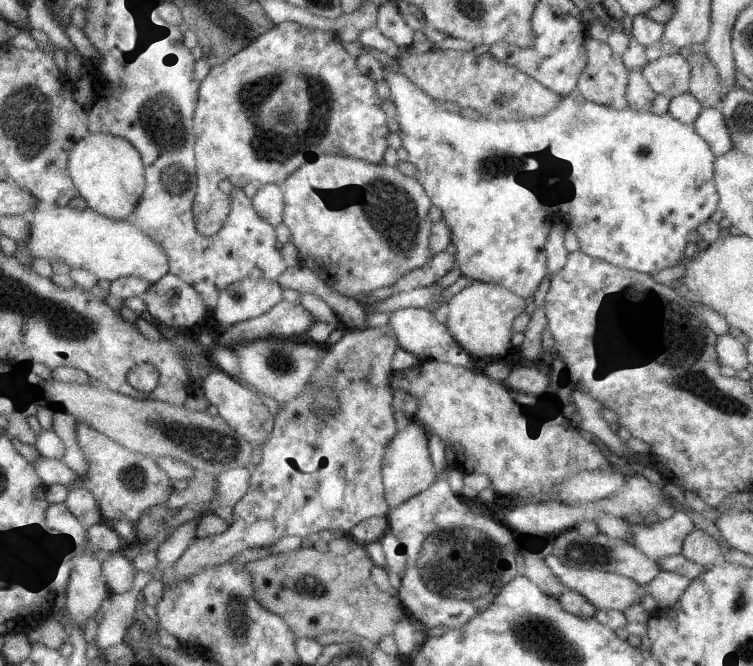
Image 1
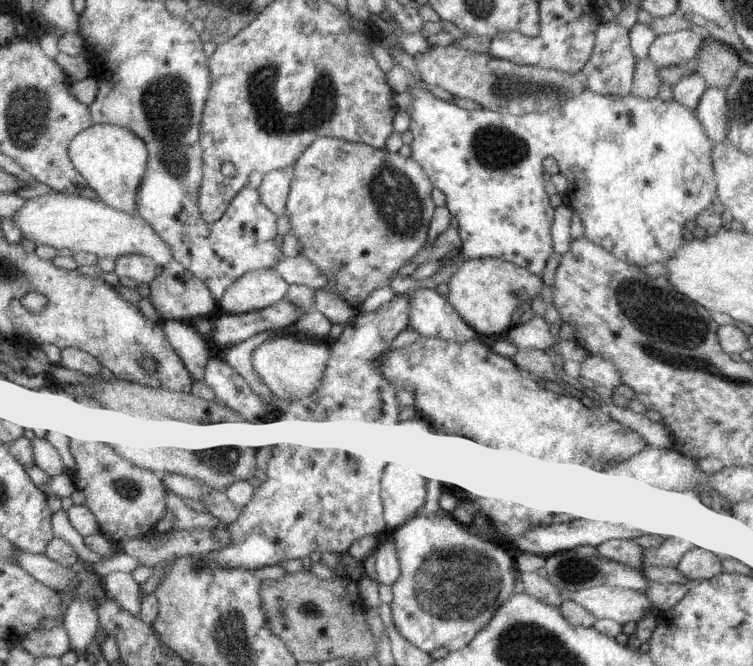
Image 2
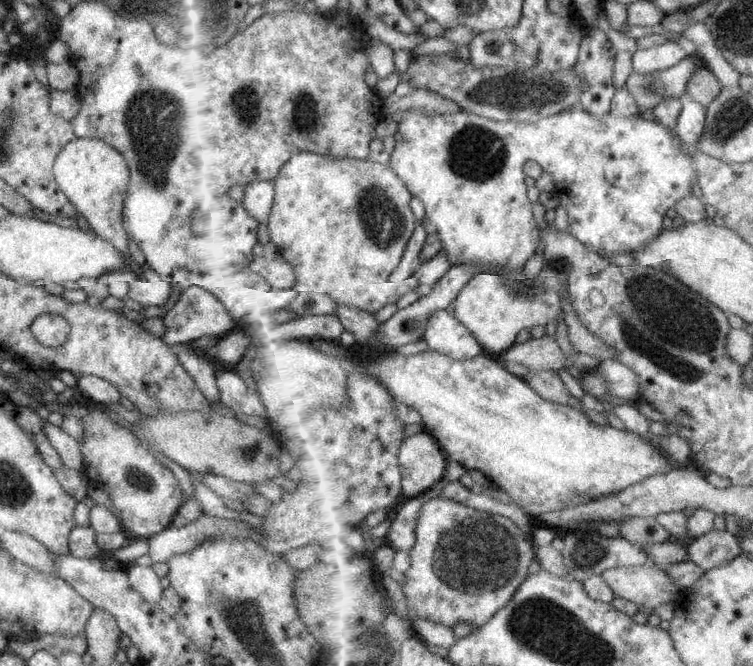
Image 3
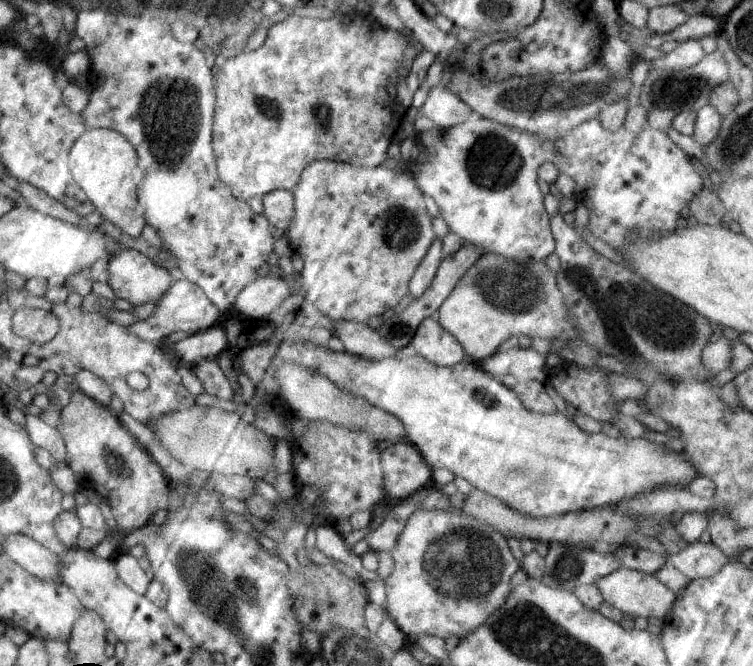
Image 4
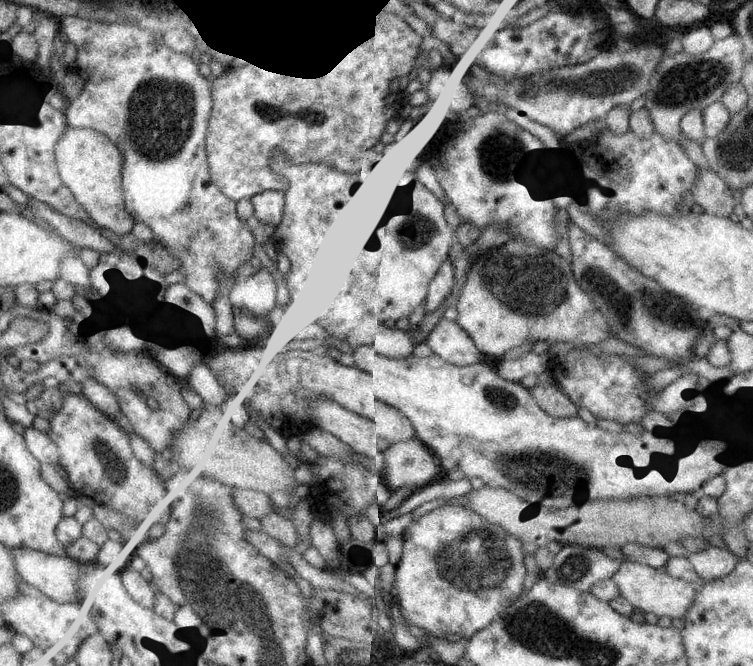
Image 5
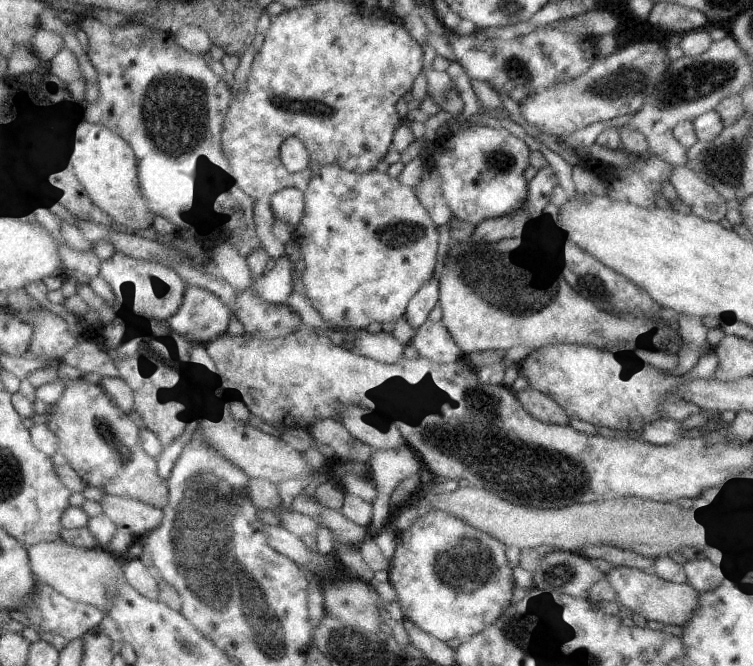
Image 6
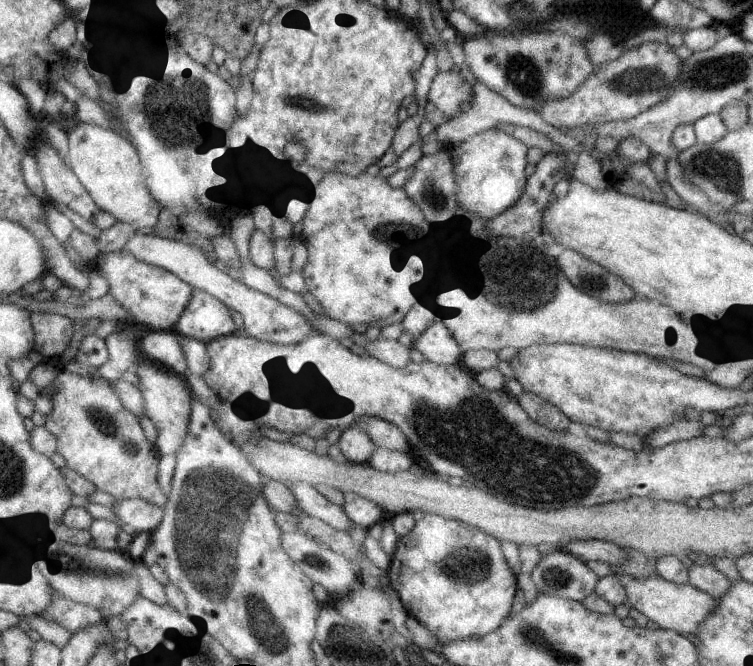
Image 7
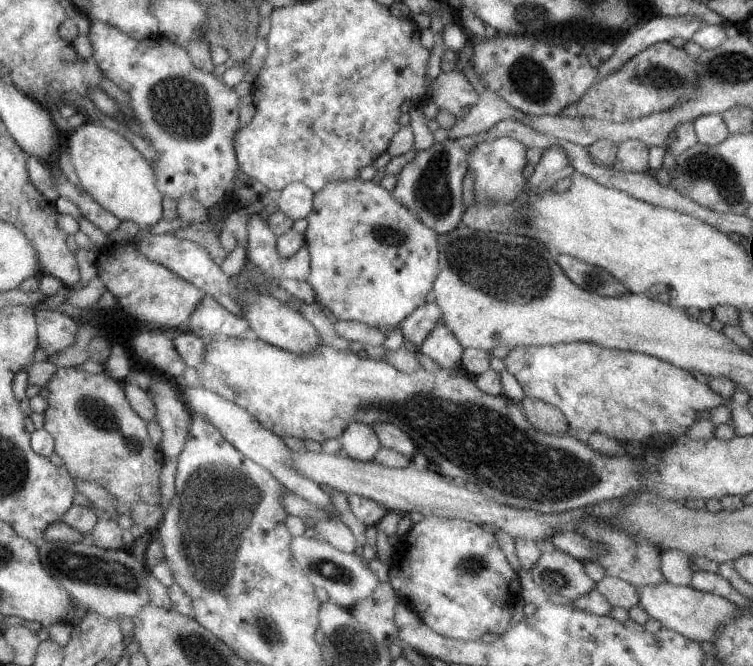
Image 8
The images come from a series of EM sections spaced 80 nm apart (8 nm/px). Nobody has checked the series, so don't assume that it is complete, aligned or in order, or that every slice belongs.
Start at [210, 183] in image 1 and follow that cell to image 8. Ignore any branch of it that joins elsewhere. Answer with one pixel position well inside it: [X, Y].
[328, 101]

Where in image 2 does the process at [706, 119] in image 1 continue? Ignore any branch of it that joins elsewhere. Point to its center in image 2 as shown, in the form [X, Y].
[714, 111]

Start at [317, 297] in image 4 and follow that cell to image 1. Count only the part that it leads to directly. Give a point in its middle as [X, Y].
[360, 226]

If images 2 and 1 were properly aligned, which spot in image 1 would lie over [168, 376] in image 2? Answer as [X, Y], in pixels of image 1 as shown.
[165, 388]

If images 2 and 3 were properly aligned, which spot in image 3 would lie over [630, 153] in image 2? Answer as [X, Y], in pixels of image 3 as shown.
[611, 157]

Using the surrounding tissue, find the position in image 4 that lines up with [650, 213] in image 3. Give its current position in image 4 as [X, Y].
[667, 220]

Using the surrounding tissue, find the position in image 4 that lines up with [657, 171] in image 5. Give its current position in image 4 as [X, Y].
[648, 176]

